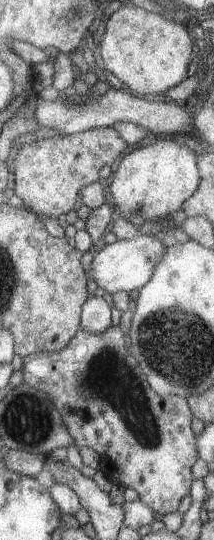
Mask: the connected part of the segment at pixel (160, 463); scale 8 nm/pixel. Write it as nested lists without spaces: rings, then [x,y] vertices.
[[[108,327],[102,334],[90,334],[81,330],[72,337],[72,339],[66,343],[62,350],[54,352],[37,352],[29,354],[23,358],[24,364],[20,369],[23,373],[23,380],[32,385],[34,389],[45,392],[55,409],[60,413],[62,422],[71,436],[75,446],[86,446],[94,450],[99,457],[104,457],[108,461],[108,469],[116,469],[122,471],[123,481],[120,483],[122,487],[134,489],[138,494],[139,501],[144,503],[149,509],[152,509],[154,514],[160,514],[164,516],[166,513],[174,512],[178,509],[178,501],[188,493],[190,489],[190,467],[196,462],[196,451],[194,451],[194,435],[192,435],[192,429],[190,429],[190,415],[191,409],[187,407],[187,401],[185,397],[169,394],[166,396],[158,396],[152,391],[150,385],[147,383],[147,379],[141,372],[141,368],[136,364],[134,357],[130,357],[130,353],[126,351],[126,341],[124,341],[124,333],[121,331],[122,327]]]

